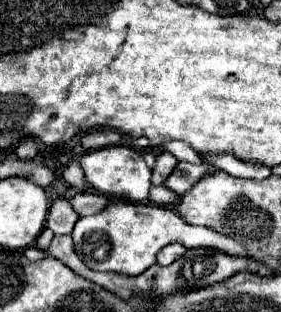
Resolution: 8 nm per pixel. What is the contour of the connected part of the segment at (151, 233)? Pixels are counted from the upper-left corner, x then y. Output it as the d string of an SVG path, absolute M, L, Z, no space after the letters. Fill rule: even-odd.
M112 200L102 212L84 216L76 222L74 232L74 250L84 260L84 264L96 272L118 272L126 276L138 276L156 264L156 256L162 246L180 242L186 248L212 248L228 256L246 256L250 252L246 246L238 244L234 238L218 234L204 226L186 224L176 212L162 206L134 204L124 200Z

